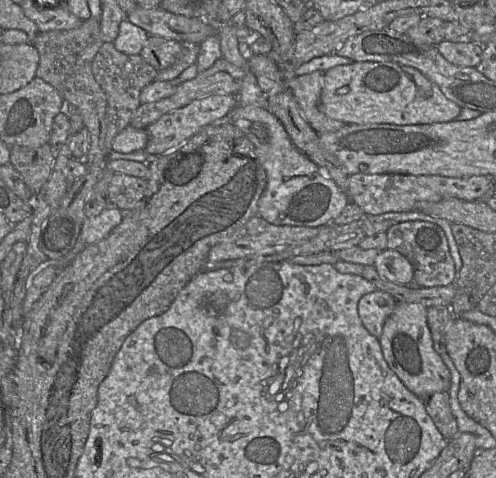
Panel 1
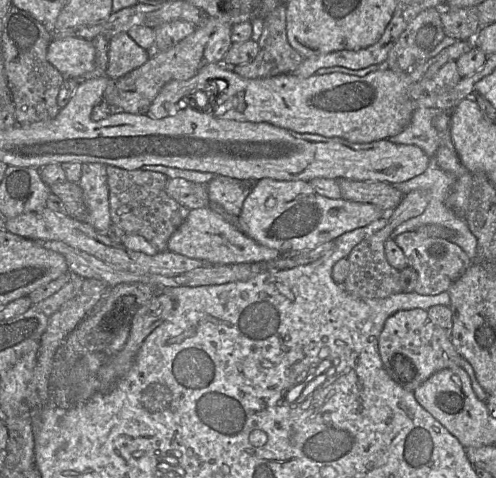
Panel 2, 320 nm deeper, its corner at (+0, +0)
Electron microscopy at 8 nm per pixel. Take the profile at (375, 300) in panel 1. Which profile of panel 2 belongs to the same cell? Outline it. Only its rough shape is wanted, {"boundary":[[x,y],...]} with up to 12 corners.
{"boundary":[[427,311],[388,317],[378,353],[411,392],[462,367],[450,333]]}

